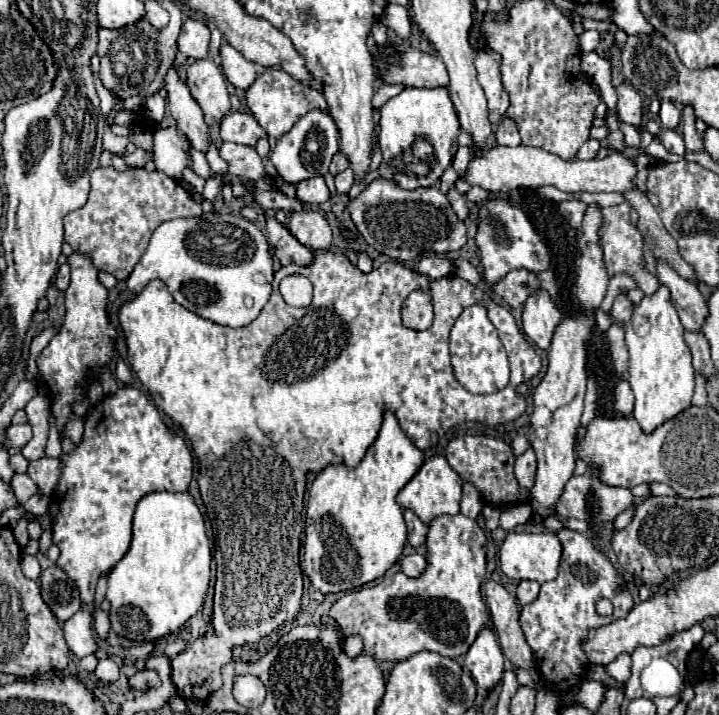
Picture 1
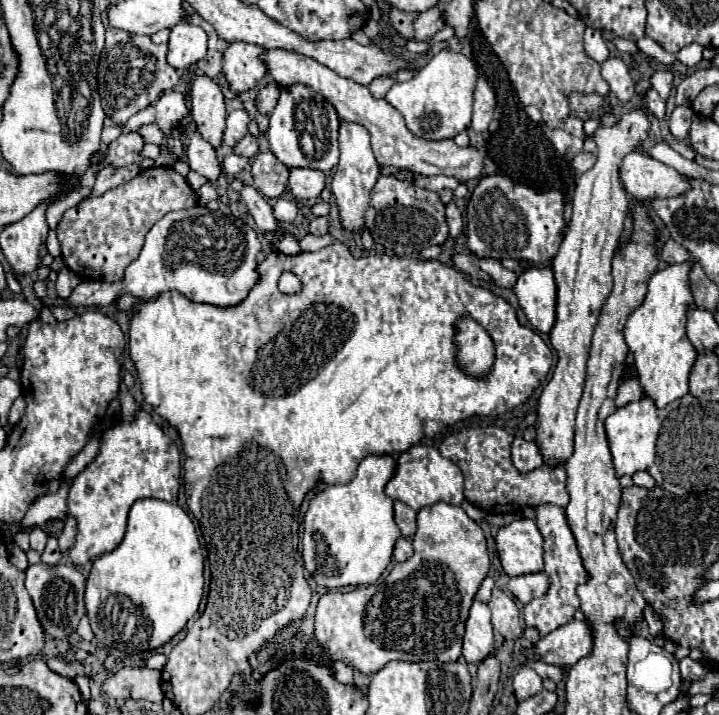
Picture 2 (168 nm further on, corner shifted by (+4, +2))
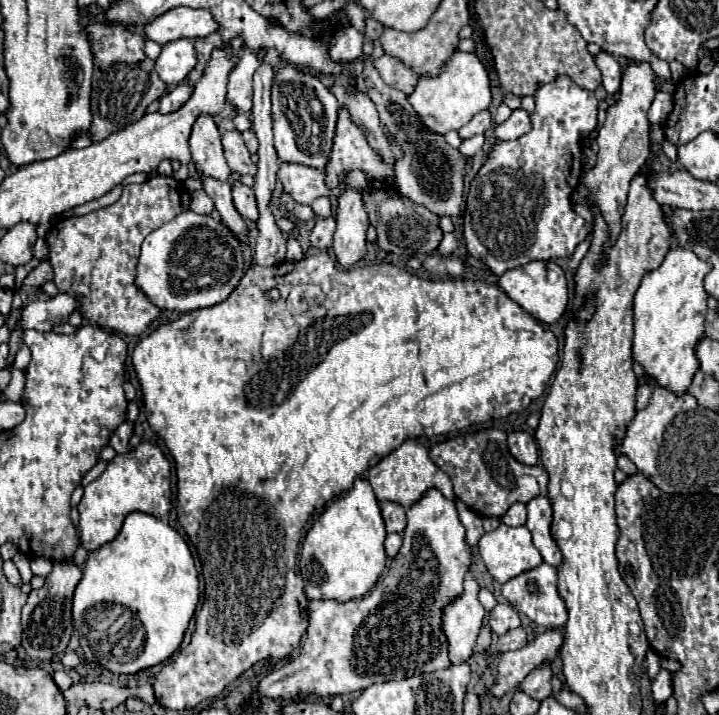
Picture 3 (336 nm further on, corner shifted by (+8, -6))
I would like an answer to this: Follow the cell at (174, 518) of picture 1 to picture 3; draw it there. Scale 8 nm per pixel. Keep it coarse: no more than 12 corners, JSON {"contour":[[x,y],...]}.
{"contour":[[130,513],[72,599],[86,661],[166,661],[198,605],[178,531]]}

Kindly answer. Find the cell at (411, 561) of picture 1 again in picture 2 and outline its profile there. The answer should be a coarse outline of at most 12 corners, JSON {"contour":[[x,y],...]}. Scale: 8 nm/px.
{"contour":[[400,537],[394,547],[394,559],[406,561],[412,557],[412,541]]}

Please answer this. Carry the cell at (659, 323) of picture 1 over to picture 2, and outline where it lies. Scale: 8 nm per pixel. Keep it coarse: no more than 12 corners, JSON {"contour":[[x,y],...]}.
{"contour":[[690,263],[656,271],[624,339],[658,409],[688,393]]}

